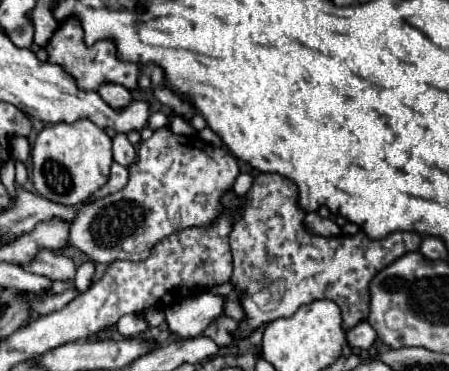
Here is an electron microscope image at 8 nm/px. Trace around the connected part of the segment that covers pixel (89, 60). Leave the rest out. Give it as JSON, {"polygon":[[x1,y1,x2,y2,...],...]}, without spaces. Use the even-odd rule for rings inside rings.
{"polygon":[[69,17,65,19,59,29,53,33,51,41,47,43,47,53,49,53,49,63,57,63,63,65,67,73,71,73,75,77,75,81,79,83,79,87,87,89,87,91,95,91,101,83,119,83,123,87,127,87,129,91,139,91,139,73,141,73,141,63,127,63,121,61,117,57,115,51,115,43,111,39,105,41,97,41,95,45,87,47,83,41,83,27,81,21,77,17],[107,51,107,55,105,55]]}

